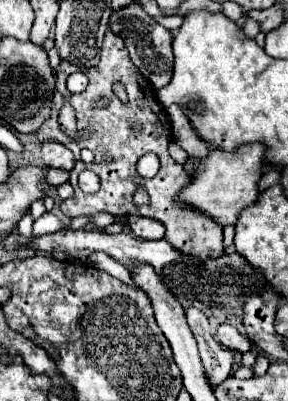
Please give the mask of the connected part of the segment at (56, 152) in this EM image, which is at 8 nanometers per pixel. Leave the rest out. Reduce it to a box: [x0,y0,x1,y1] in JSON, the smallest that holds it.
[41,143,75,171]

